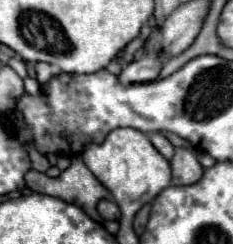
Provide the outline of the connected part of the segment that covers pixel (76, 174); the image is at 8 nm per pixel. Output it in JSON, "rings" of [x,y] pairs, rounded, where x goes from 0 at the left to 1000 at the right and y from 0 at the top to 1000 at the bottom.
{"rings":[[[313,643],[305,684],[279,693],[245,734],[219,734],[193,709],[133,693],[107,717],[107,742],[133,783],[253,807],[288,832],[322,832],[408,906],[416,906],[416,832],[433,816],[476,807],[468,783],[425,750],[425,734],[373,693],[348,643]]]}

